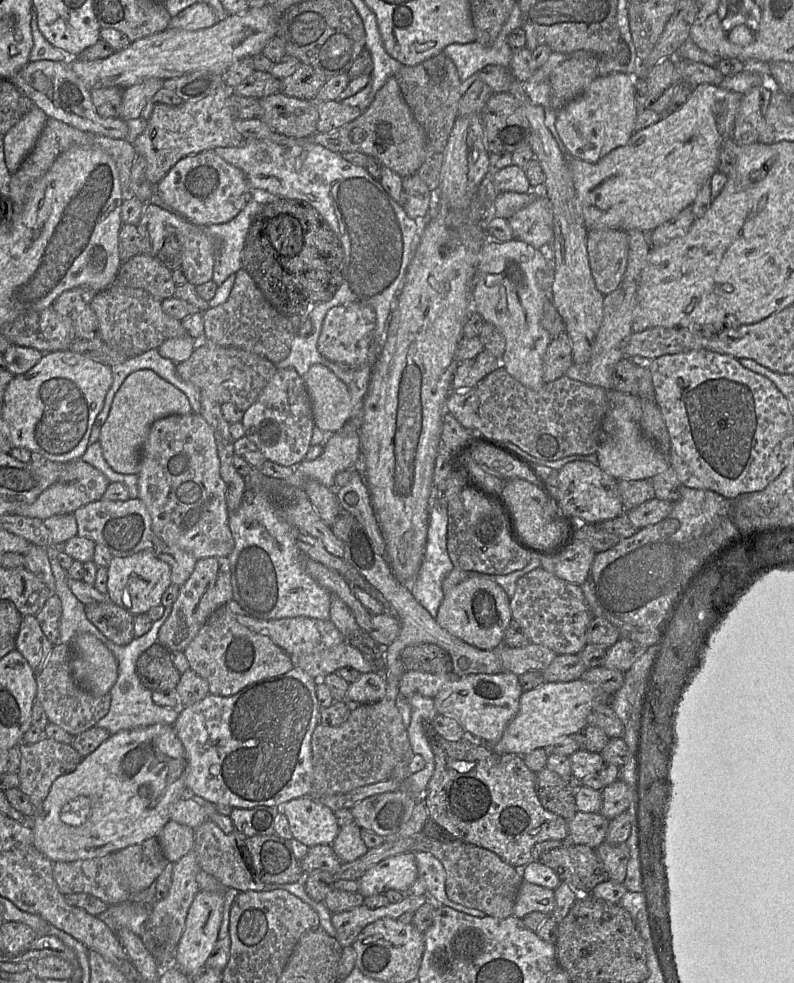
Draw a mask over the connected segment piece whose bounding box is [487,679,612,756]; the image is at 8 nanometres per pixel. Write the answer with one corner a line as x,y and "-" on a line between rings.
581,679
570,682
544,682
521,694
518,712
507,725
502,737
495,744
487,745
499,754
521,756
537,748
547,748
559,738
575,735
588,726
588,717
592,710
600,703
609,703
611,696

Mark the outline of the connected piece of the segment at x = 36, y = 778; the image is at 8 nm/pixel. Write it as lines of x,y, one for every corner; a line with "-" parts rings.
44,736
35,743
21,743
19,745
20,764
17,771
19,788
26,794
35,811
40,809
47,797
52,783
60,776
69,774
75,770
83,757
71,744
58,742

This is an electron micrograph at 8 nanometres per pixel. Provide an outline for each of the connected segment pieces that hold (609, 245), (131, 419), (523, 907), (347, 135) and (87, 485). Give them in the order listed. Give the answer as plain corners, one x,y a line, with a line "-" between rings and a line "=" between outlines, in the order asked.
592,230
587,234
587,252
589,265
597,290
604,296
615,291
626,271
629,237
624,230
=
142,369
131,373
115,394
109,415
101,428
99,442
104,459
117,473
137,475
140,450
151,425
167,416
191,413
191,405
186,395
153,370
=
522,881
515,898
512,915
518,919
532,912
551,915
554,907
553,890
=
395,76
387,79
372,103
359,117
336,130
327,133
316,132
308,138
332,152
363,153
402,178
416,174
426,155
424,129
415,120
404,101
=
82,459
68,462
55,483
45,489
30,504
20,506
15,514
45,520
53,515
73,514
78,508
102,499
110,482
106,476

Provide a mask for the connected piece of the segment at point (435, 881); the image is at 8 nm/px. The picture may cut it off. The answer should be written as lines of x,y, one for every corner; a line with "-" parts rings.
415,852
415,859
418,869
418,877
421,878
427,889
429,900
437,906
446,906
467,915
484,918
487,915
473,908
451,901
445,891
446,873
442,863
428,852

